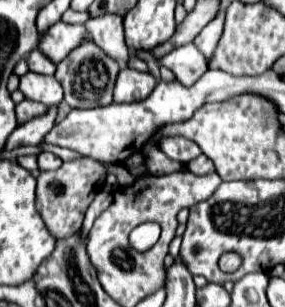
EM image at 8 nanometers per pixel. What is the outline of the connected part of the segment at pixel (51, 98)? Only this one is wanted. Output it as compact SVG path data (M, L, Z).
M27 72L21 76L19 90L25 94L25 98L41 102L45 106L57 106L63 100L63 88L57 84L55 76Z

